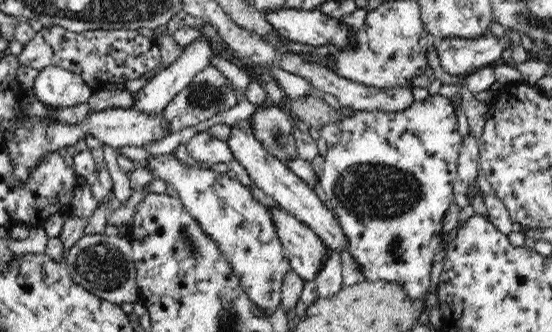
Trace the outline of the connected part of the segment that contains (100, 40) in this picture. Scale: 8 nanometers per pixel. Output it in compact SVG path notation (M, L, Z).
M61 26L43 27L27 43L18 56L21 66L41 72L50 66L67 69L81 75L93 92L105 87L140 79L160 65L161 53L158 41L143 36L140 30L89 30L74 33Z

